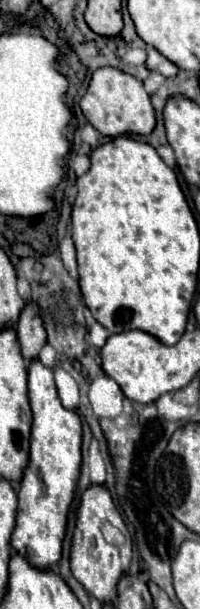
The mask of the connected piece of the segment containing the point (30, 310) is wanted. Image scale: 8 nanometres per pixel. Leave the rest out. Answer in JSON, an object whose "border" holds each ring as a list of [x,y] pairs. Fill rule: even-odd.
{"border":[[[28,303],[24,311],[20,313],[16,335],[22,347],[22,355],[26,361],[32,361],[38,357],[40,349],[46,345],[46,331],[42,325],[42,319],[38,315],[38,307],[34,303]]]}

